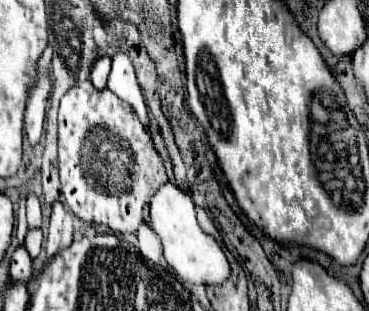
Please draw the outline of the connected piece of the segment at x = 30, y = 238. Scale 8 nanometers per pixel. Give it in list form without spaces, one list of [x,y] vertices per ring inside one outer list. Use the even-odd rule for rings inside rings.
[[[30,228],[28,230],[26,240],[24,240],[24,246],[26,246],[26,250],[30,252],[32,258],[38,256],[38,252],[42,248],[42,240],[44,240],[44,236],[42,236],[42,230],[40,228]]]

